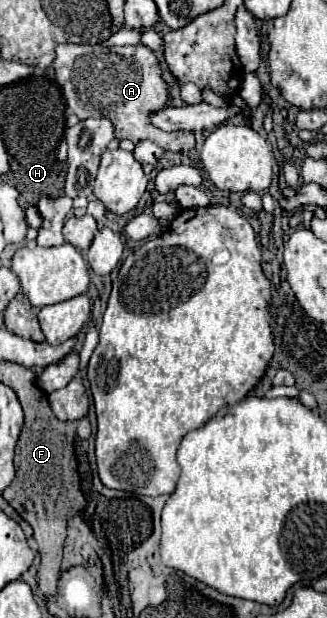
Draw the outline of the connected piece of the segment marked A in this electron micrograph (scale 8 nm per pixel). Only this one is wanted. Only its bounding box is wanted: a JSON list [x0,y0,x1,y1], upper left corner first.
[52,45,196,151]

